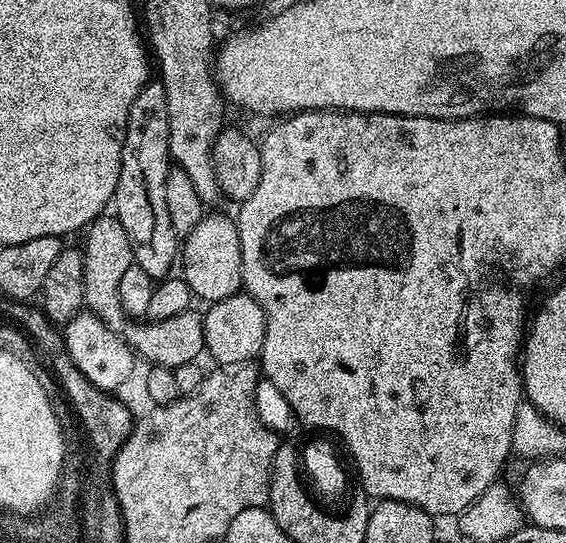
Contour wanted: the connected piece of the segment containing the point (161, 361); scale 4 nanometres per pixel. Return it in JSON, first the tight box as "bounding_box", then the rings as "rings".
{"bounding_box":[83,215,205,370],"rings":[[[102,215],[97,217],[87,226],[87,234],[89,238],[83,244],[83,252],[85,255],[85,282],[83,283],[83,291],[85,292],[85,309],[93,313],[103,323],[107,323],[107,327],[111,327],[111,331],[118,333],[125,344],[133,350],[138,358],[141,357],[145,361],[149,361],[150,366],[162,365],[168,369],[177,370],[181,365],[191,365],[198,360],[197,356],[203,353],[205,349],[205,323],[200,312],[186,311],[179,315],[171,315],[162,321],[146,320],[142,323],[137,319],[130,319],[125,316],[123,307],[119,303],[119,279],[123,279],[123,271],[125,266],[133,264],[133,252],[131,251],[131,243],[127,239],[125,229],[117,221],[116,216]]]}

